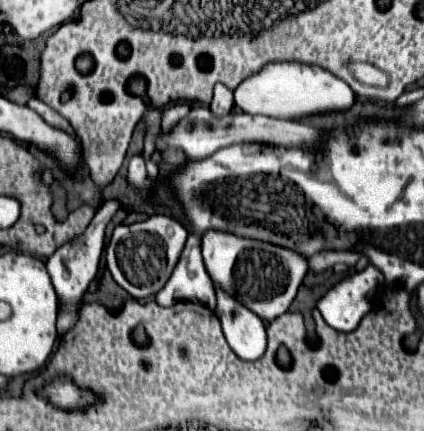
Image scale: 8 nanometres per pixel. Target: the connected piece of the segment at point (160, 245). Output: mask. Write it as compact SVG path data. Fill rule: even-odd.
M157 213L133 225L117 225L105 249L105 265L115 283L135 299L155 295L167 283L185 245L185 229L173 217Z

